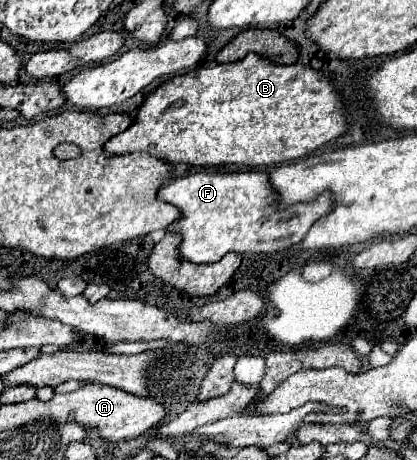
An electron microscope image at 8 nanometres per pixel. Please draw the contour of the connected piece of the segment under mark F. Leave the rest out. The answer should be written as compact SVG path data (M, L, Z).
M236 171L236 173L192 173L192 175L186 175L186 177L178 177L178 179L172 179L170 183L166 183L162 189L158 189L158 199L178 207L180 211L180 219L174 221L174 225L168 227L168 233L178 233L182 237L180 241L180 255L188 261L194 261L194 263L214 263L214 261L220 261L226 253L274 253L274 251L282 251L282 249L288 249L290 245L296 245L296 243L302 243L302 239L306 237L308 229L312 227L314 221L318 221L322 215L326 215L330 209L332 209L332 199L328 193L322 193L318 199L314 199L312 203L298 203L298 205L292 205L284 211L274 211L274 207L270 207L270 203L274 203L274 193L270 189L270 183L268 183L268 177L266 173L256 173L256 171Z

